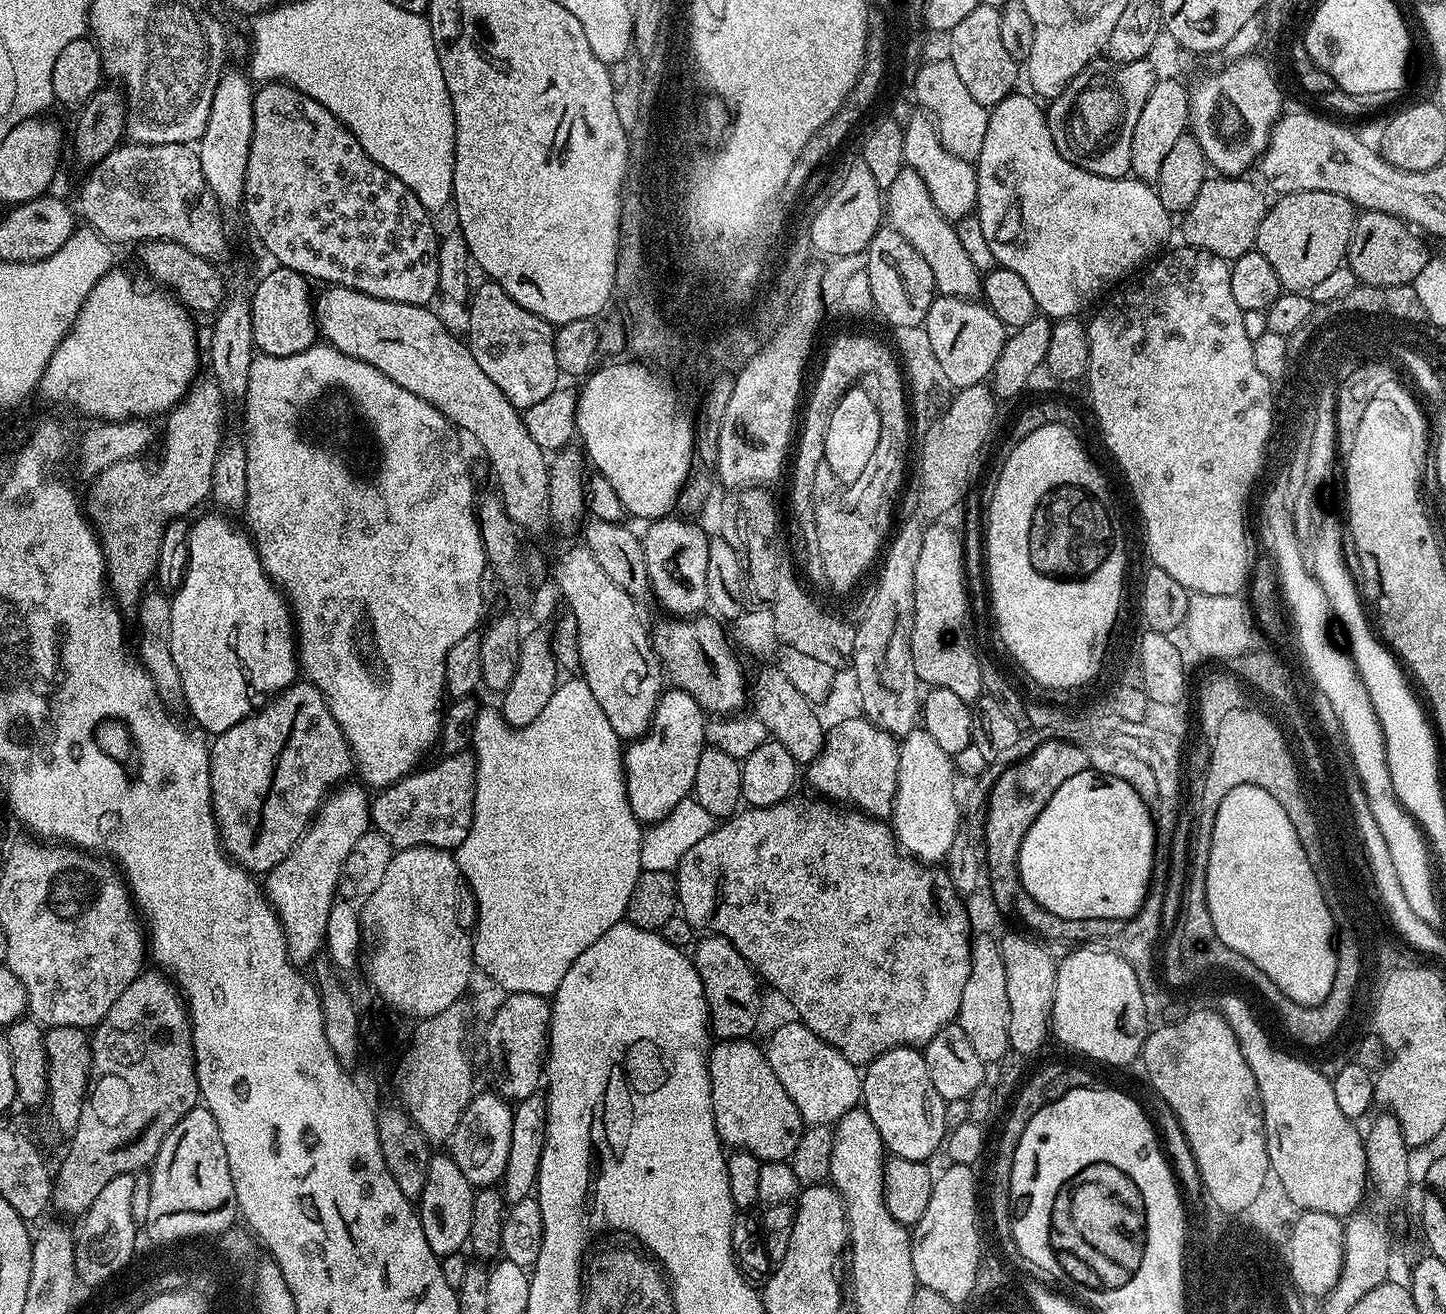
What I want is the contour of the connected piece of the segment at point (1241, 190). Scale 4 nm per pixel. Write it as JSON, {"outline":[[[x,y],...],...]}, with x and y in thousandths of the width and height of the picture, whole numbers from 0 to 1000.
{"outline":[[[839,133],[833,136],[831,145],[828,145],[826,157],[823,157],[821,161],[818,162],[818,185],[822,189],[831,189],[837,193],[842,193],[842,196],[850,199],[855,198],[859,196],[859,193],[868,189],[870,172],[875,161],[873,148],[863,135]]]}

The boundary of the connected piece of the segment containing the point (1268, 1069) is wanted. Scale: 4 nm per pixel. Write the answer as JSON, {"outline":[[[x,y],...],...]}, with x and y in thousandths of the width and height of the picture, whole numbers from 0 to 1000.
{"outline":[[[846,758],[842,765],[846,777],[853,784],[859,805],[867,817],[874,842],[874,865],[877,887],[885,894],[894,918],[902,922],[916,922],[932,927],[941,919],[947,903],[942,861],[925,845],[921,823],[907,810],[885,801],[877,792],[873,780],[858,758]]]}

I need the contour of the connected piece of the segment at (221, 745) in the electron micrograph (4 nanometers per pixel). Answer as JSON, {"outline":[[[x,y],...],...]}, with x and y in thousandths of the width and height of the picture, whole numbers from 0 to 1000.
{"outline":[[[212,519],[201,521],[190,531],[186,532],[182,538],[175,542],[174,545],[172,545],[167,549],[165,549],[165,553],[159,553],[159,556],[151,558],[147,563],[149,564],[146,564],[144,571],[144,582],[145,583],[147,619],[149,623],[149,630],[152,633],[152,641],[160,654],[163,654],[167,661],[169,661],[170,663],[175,665],[184,665],[187,661],[192,659],[192,656],[195,656],[195,653],[198,653],[198,650],[201,650],[201,647],[203,647],[203,644],[209,639],[211,632],[216,626],[216,622],[219,620],[222,612],[223,612],[225,606],[236,595],[240,594],[243,591],[241,590],[243,588],[244,590],[245,588],[243,570],[238,564],[238,559],[234,553],[234,549],[231,549],[231,545],[228,543],[225,531],[216,521]]]}

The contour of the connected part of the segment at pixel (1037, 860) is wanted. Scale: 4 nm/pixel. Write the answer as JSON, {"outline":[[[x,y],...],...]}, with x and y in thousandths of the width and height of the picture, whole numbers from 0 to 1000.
{"outline":[[[752,586],[744,589],[737,594],[732,594],[729,604],[726,607],[726,610],[723,610],[723,613],[718,619],[718,623],[716,623],[715,627],[712,629],[712,632],[710,632],[710,636],[707,639],[703,654],[703,662],[705,664],[705,671],[708,679],[716,687],[719,688],[726,696],[731,696],[732,699],[772,699],[775,702],[783,699],[784,695],[791,689],[791,684],[794,683],[794,674],[798,669],[797,659],[798,659],[797,651],[799,642],[798,642],[797,621],[794,619],[794,616],[795,616],[795,613],[792,611],[792,609],[788,606],[787,601],[784,600],[783,595],[777,594],[776,592],[770,591],[766,588]]]}

